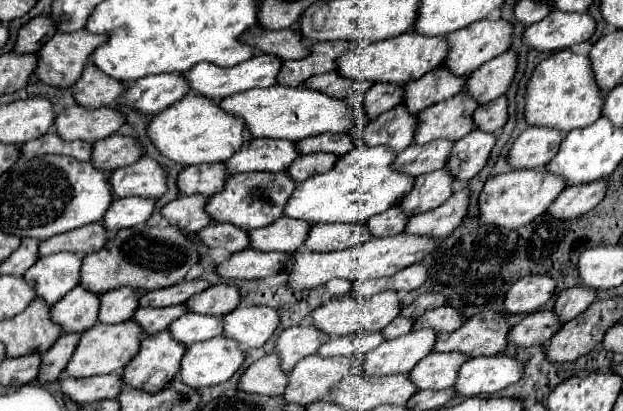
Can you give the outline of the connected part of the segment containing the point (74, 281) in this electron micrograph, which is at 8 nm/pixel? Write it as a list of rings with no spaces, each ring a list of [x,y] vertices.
[[[77,252],[49,254],[25,272],[25,280],[33,284],[37,296],[45,298],[51,306],[59,302],[69,290],[79,284],[83,256]]]

